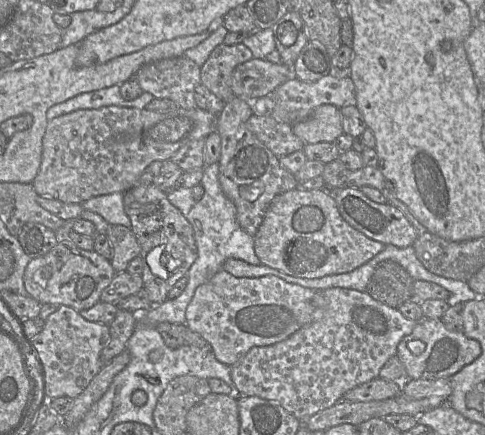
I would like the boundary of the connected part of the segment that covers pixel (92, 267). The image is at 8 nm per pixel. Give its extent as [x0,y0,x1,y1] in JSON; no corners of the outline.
[24,240,115,311]

